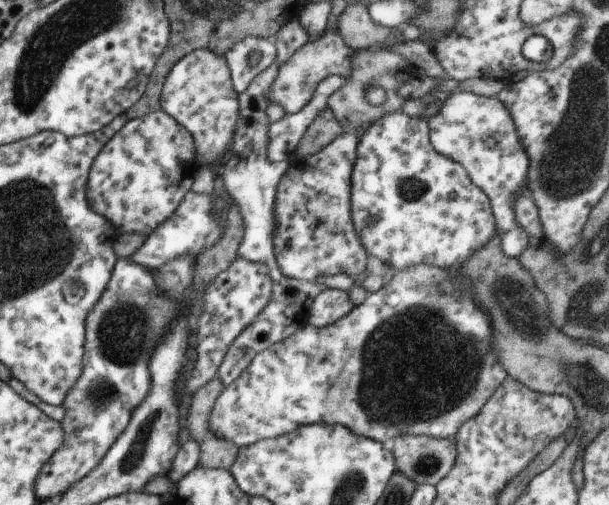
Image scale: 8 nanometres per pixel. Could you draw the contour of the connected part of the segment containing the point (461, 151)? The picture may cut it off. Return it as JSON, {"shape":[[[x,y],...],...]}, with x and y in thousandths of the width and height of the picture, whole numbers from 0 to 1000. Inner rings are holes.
{"shape":[[[749,178],[734,188],[721,220],[701,240],[708,291],[757,327],[775,364],[800,388],[814,457],[823,465],[824,499],[833,509],[849,511],[867,485],[867,473],[862,457],[844,440],[841,394],[864,374],[867,311],[847,269],[833,214],[814,192]]]}

